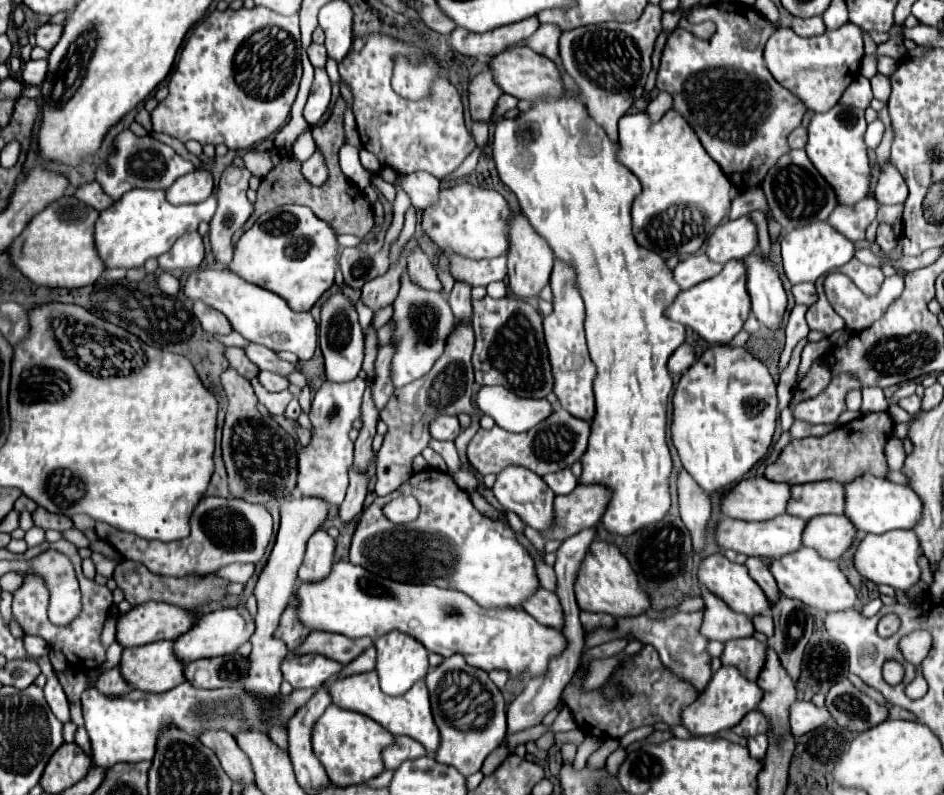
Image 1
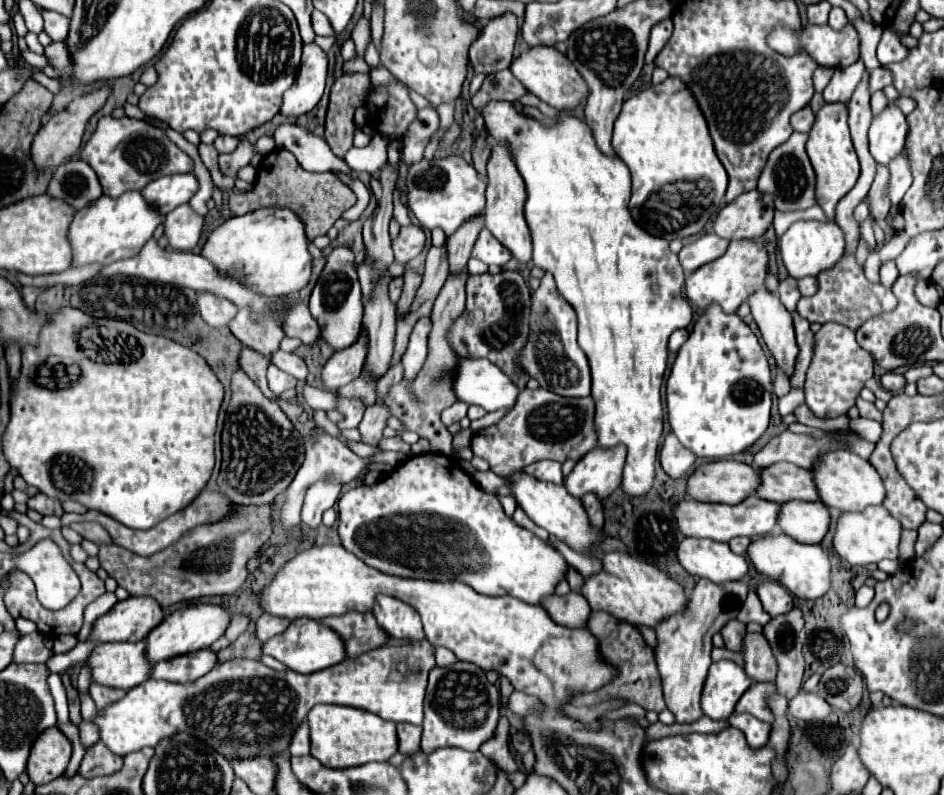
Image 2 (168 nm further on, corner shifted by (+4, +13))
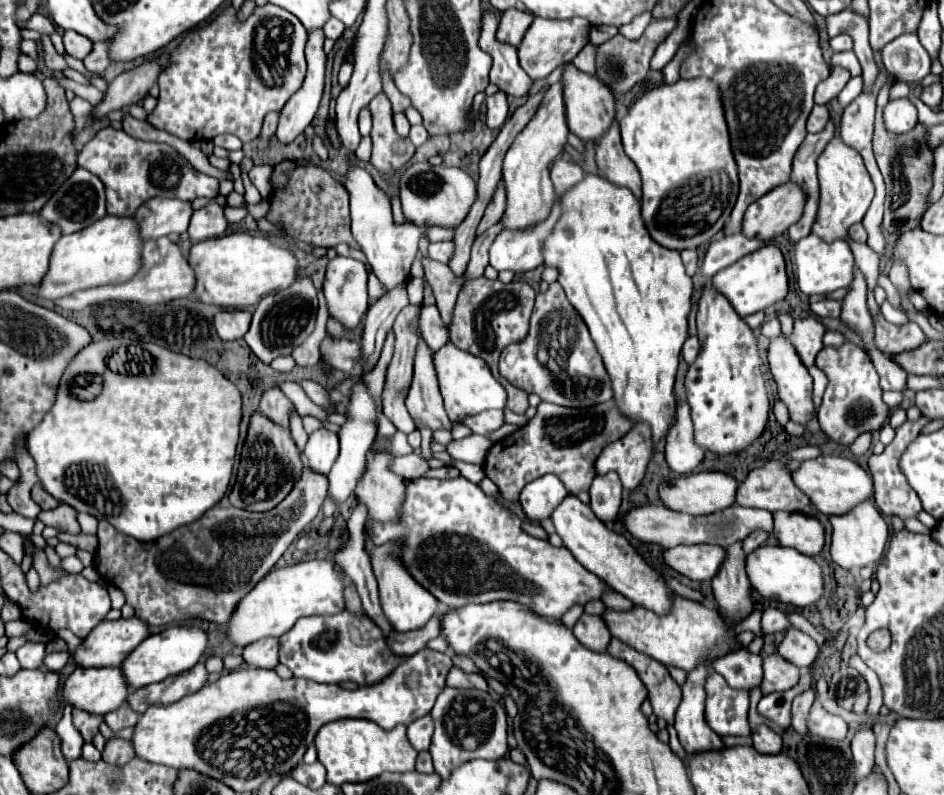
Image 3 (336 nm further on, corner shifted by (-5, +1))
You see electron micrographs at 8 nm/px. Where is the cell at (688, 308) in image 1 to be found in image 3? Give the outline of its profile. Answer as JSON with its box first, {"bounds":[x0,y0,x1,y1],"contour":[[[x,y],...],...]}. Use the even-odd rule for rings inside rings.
{"bounds":[712,243,788,317],"contour":[[[766,243],[762,249],[744,255],[730,267],[718,271],[712,277],[714,289],[718,289],[722,295],[728,297],[732,307],[740,317],[752,315],[756,311],[764,311],[766,307],[778,303],[788,293],[788,275],[786,275],[786,263],[782,251],[774,243]]]}

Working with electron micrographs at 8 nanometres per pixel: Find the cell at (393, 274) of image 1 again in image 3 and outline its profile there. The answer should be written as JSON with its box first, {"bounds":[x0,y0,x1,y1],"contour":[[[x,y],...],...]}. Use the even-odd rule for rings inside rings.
{"bounds":[430,241,454,263],"contour":[[[442,241],[442,243],[432,243],[430,245],[430,259],[448,263],[454,255],[454,241]]]}

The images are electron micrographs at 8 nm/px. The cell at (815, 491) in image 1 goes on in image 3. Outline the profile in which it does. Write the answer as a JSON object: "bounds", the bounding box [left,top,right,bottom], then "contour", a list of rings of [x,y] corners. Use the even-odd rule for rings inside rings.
{"bounds":[736,445,821,511],"contour":[[[805,445],[800,448],[794,449],[788,452],[781,459],[772,459],[768,461],[764,467],[758,467],[758,469],[752,469],[748,473],[748,477],[738,485],[738,491],[736,491],[736,504],[742,505],[742,507],[758,507],[758,509],[766,509],[766,511],[802,511],[810,499],[794,485],[792,477],[790,477],[790,471],[786,467],[786,463],[793,459],[798,461],[804,461],[808,459],[814,459],[821,455],[821,450],[812,445]]]}

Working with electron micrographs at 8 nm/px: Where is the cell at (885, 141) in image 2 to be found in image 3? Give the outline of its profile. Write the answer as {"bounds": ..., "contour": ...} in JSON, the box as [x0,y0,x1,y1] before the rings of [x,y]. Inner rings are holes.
{"bounds":[884,97,918,133],"contour":[[[910,97],[890,99],[884,107],[884,121],[888,131],[892,133],[906,133],[918,123],[918,113]]]}

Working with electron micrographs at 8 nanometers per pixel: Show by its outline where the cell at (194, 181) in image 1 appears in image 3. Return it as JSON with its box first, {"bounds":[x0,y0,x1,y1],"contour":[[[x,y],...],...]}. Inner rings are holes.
{"bounds":[134,197,190,241],"contour":[[[154,197],[142,203],[142,207],[138,207],[138,211],[134,213],[134,219],[138,219],[138,231],[144,241],[158,239],[170,233],[184,233],[188,229],[190,217],[190,203],[162,197]]]}

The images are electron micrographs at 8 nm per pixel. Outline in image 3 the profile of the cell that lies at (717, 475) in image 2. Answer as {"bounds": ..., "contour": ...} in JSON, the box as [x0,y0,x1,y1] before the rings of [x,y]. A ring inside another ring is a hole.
{"bounds":[660,471,738,515],"contour":[[[702,471],[702,473],[692,473],[688,477],[676,477],[664,485],[660,485],[660,499],[662,499],[664,507],[668,507],[672,511],[692,513],[692,515],[708,515],[708,513],[714,513],[714,511],[734,505],[736,487],[738,487],[738,483],[726,473]]]}

